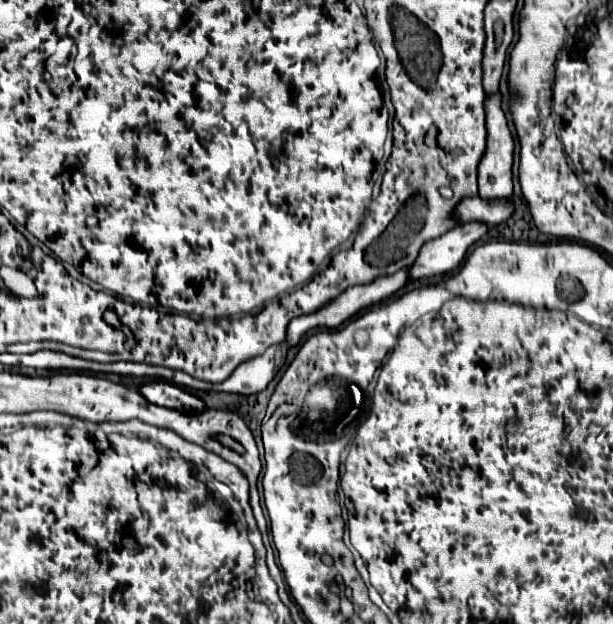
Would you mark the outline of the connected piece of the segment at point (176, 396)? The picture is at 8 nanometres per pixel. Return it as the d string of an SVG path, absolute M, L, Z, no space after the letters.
M165 381L145 383L139 387L139 393L155 405L185 411L185 413L197 413L197 411L205 409L205 405L197 397L193 397L193 395L185 393L181 387L177 387L173 383L165 383Z

